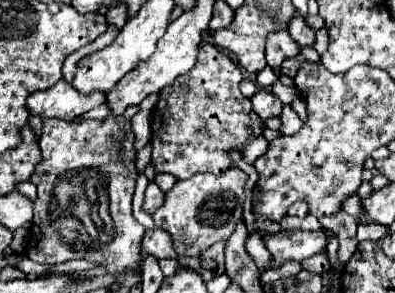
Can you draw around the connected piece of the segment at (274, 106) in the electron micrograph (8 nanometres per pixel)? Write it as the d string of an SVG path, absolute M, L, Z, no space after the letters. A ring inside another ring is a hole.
M260 89L260 91L252 97L252 109L254 109L254 113L258 113L262 127L266 127L266 119L280 115L280 111L282 111L282 101L280 101L276 95L272 95L270 91Z

